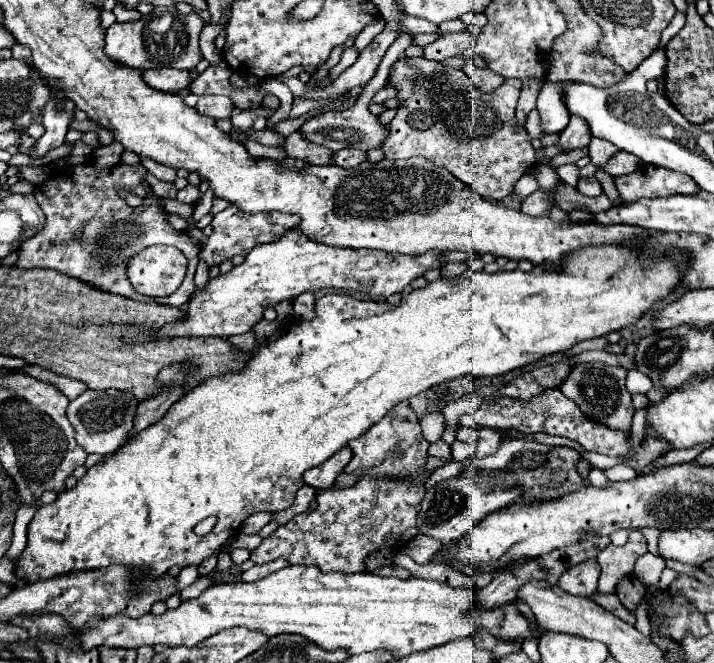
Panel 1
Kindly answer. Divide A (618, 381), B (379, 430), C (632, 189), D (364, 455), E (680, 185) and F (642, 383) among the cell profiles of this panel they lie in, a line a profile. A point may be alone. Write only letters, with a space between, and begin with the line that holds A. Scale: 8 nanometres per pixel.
A
B D
C E
F

